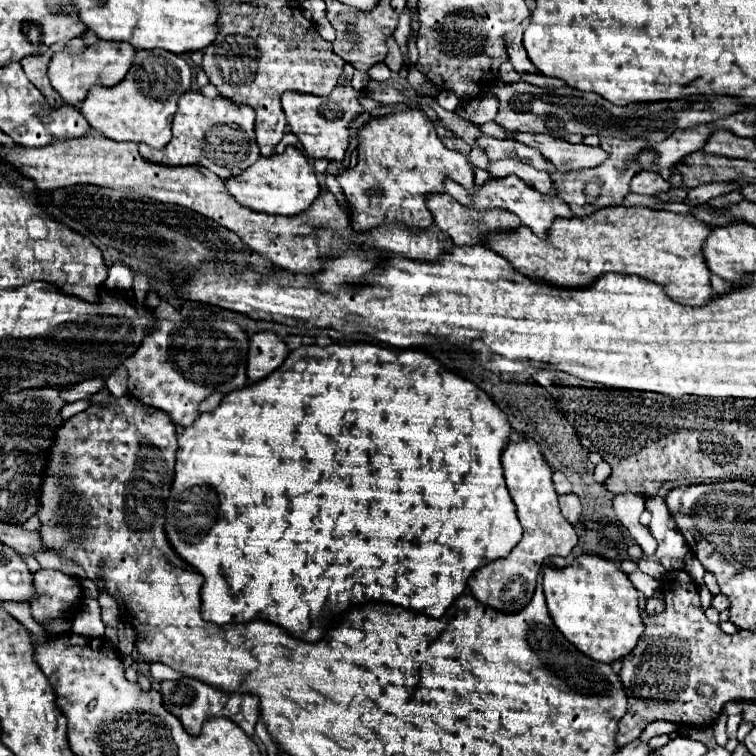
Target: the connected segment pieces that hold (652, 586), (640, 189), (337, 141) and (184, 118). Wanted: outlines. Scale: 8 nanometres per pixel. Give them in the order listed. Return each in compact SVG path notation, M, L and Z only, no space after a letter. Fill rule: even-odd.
M632 572L630 574L630 582L636 586L638 592L642 592L646 598L652 598L652 596L662 596L660 592L660 582L650 578L648 574L644 572Z
M638 172L632 182L630 182L630 192L636 192L636 194L648 194L648 196L654 196L656 192L664 192L668 190L670 184L656 172Z
M350 84L348 86L336 86L330 96L312 96L312 94L300 94L300 92L284 92L282 96L282 108L286 112L288 124L292 134L300 140L306 156L310 158L326 158L326 160L342 160L344 152L348 148L348 122L354 120L362 106L358 104L358 94Z
M188 90L178 100L178 110L172 124L172 140L162 150L140 144L142 158L166 166L188 166L200 164L212 170L220 178L240 174L260 158L260 150L254 136L254 108L236 104L224 98L208 98L200 90Z

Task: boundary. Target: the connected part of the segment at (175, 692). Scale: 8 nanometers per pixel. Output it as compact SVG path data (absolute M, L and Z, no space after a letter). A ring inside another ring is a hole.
M180 678L176 682L170 682L170 680L160 682L160 696L162 696L164 708L170 714L174 714L192 736L200 734L202 722L206 718L210 718L210 716L230 718L248 736L254 736L254 726L258 722L258 696L254 696L254 694L226 694L226 692L220 692L220 690L216 690L216 688L200 682L200 680Z

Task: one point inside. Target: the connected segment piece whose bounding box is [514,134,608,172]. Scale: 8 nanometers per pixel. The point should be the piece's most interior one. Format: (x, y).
(565, 156)

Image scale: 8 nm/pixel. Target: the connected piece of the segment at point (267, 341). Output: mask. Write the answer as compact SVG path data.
M256 332L250 336L248 348L248 380L258 382L280 368L288 356L288 346L270 332Z

